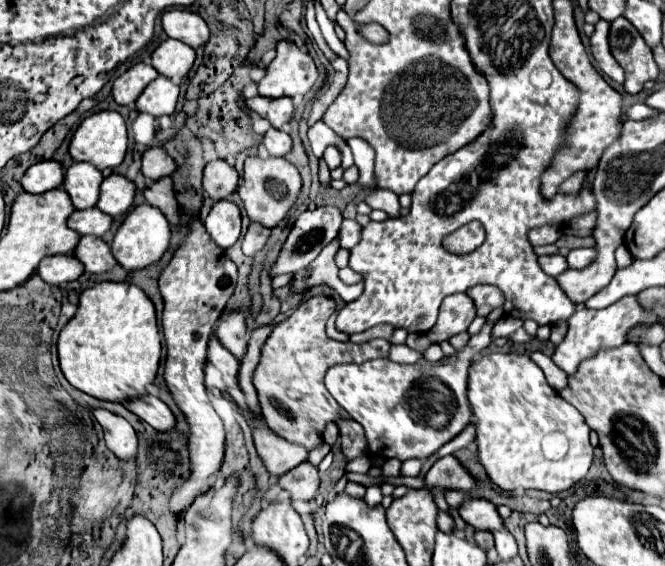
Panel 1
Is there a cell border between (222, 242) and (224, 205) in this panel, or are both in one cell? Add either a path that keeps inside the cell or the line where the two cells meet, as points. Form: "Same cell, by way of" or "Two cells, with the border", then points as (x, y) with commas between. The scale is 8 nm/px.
Same cell, by way of (224, 224)

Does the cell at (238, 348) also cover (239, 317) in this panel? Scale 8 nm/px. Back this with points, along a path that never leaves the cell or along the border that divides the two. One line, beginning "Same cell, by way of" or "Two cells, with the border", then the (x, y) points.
Same cell, by way of (230, 340)

